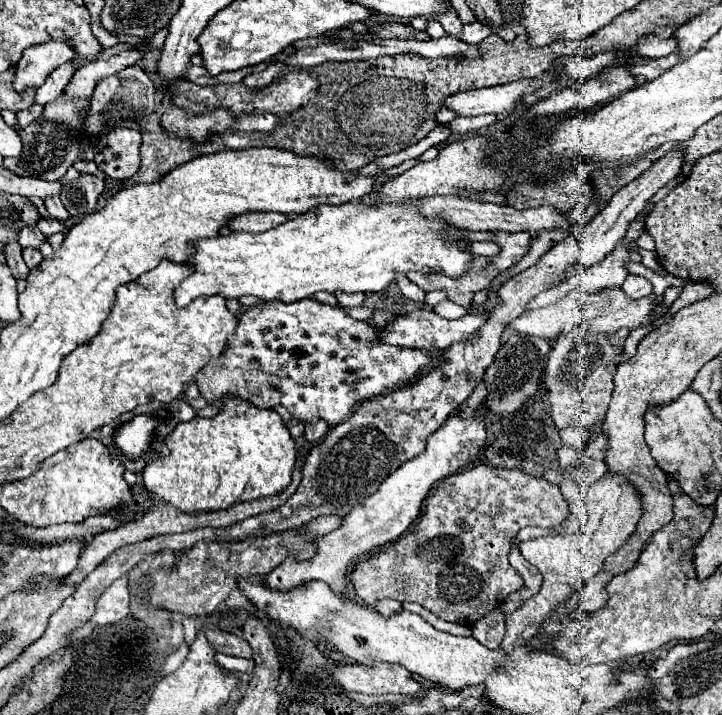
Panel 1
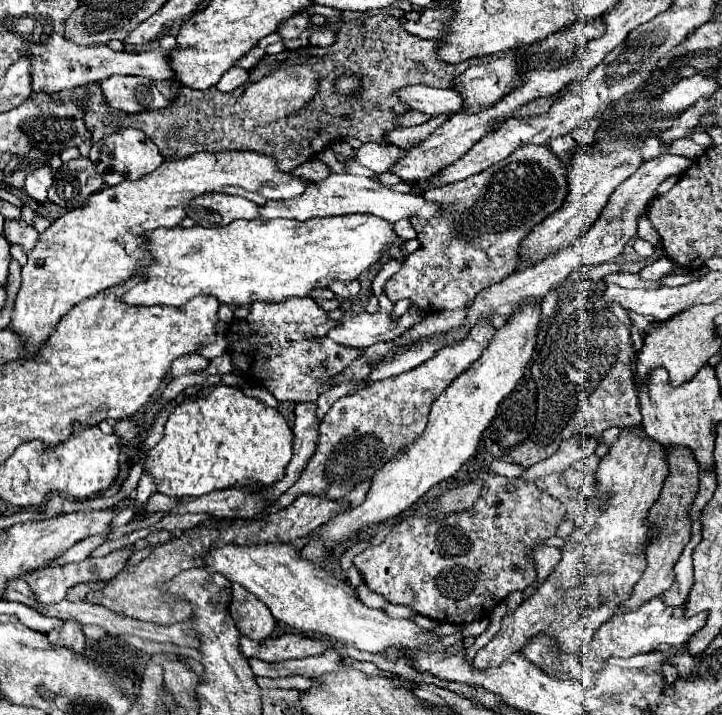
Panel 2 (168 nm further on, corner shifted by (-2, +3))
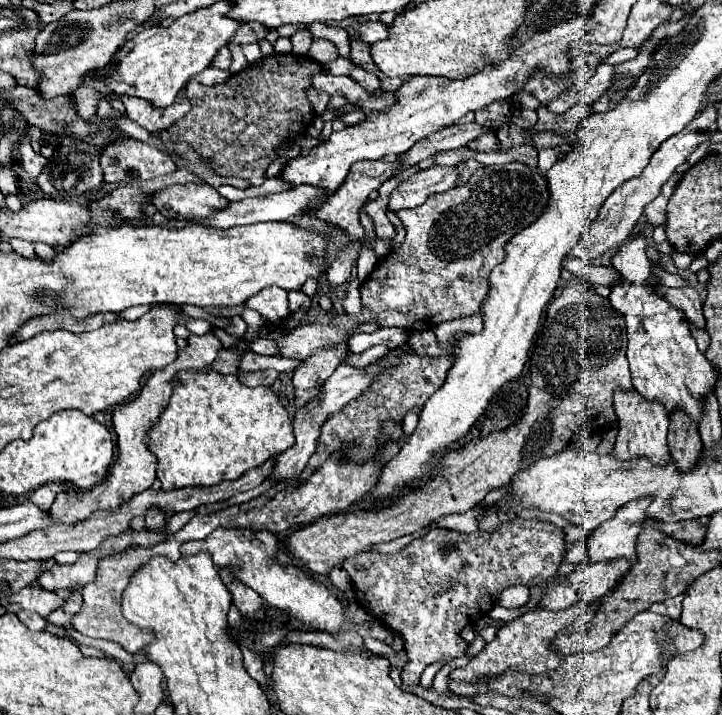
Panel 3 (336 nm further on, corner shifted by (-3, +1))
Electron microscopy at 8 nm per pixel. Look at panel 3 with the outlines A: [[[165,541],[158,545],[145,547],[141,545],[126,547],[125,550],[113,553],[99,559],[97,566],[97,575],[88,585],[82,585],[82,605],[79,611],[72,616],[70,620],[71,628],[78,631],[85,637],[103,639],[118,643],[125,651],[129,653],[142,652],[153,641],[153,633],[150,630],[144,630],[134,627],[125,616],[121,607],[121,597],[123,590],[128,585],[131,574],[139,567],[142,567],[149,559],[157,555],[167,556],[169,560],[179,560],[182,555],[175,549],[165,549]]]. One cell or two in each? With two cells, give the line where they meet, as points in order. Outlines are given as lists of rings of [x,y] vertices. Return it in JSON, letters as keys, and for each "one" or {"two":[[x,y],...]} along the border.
{"A":"one"}

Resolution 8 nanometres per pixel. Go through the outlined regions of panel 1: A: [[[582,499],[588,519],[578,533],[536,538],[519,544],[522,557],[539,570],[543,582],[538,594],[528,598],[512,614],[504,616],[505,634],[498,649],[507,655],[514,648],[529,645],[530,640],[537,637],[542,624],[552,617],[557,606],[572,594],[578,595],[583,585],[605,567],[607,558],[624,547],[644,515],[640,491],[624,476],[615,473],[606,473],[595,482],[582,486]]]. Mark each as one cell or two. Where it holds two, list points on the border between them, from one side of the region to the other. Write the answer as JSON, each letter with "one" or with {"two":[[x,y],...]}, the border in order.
{"A":"one"}

